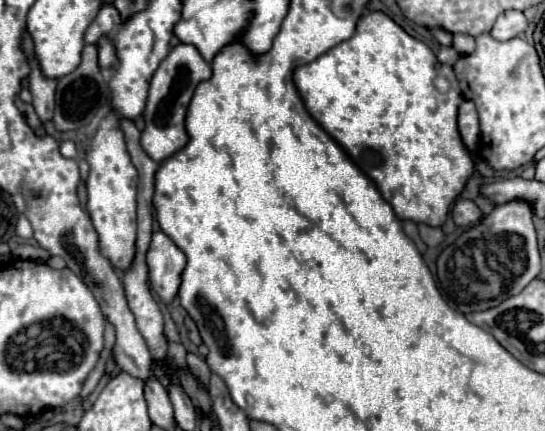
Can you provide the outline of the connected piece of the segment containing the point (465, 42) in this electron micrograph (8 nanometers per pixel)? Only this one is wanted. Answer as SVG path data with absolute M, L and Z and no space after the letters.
M454 35L454 49L458 55L470 55L474 51L474 43L470 35Z

